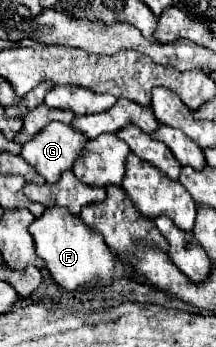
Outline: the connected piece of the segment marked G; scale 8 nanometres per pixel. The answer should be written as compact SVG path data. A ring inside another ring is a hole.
M50 122L46 130L40 130L22 146L22 156L44 176L46 182L54 184L64 170L72 168L74 158L80 156L86 142L88 138L78 134L74 126Z

